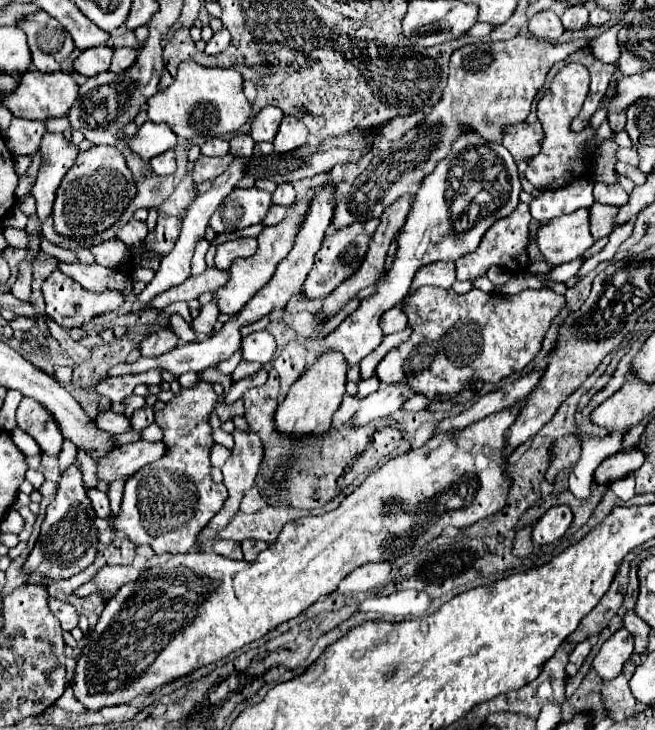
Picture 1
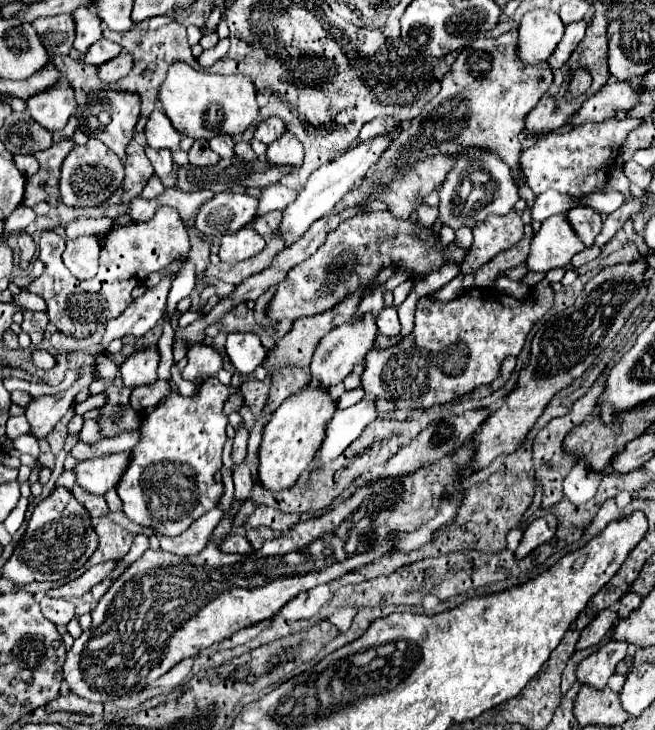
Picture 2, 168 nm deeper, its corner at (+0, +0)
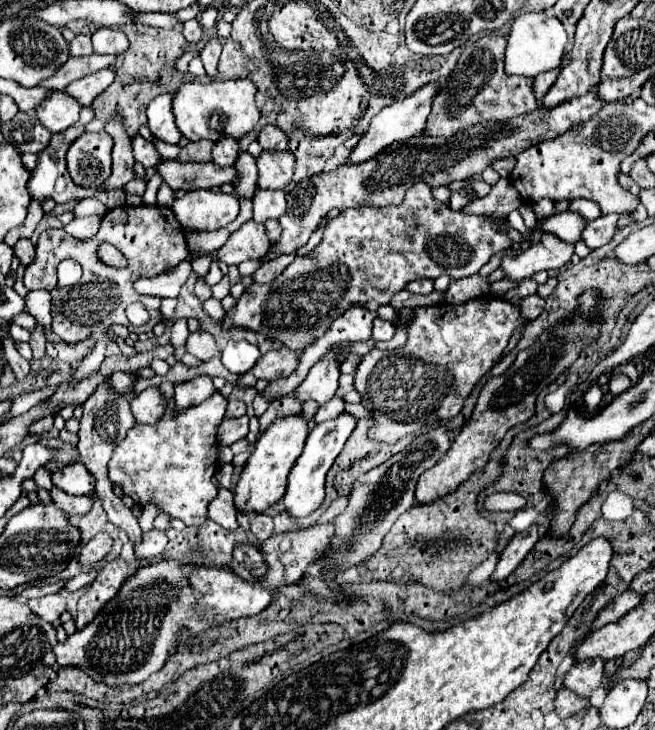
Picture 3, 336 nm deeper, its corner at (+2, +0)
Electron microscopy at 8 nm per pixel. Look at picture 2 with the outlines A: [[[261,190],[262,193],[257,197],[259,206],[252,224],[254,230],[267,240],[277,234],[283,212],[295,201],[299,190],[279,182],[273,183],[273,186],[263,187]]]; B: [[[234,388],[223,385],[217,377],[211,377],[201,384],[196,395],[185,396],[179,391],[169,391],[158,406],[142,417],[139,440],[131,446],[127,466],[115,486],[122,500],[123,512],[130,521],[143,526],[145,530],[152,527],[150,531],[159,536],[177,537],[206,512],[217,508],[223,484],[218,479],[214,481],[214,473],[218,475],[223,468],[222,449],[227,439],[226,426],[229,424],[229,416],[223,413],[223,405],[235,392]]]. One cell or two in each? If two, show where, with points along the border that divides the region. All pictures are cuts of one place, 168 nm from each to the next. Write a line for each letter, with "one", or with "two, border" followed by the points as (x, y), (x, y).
A: two, border (282, 212), (280, 210), (272, 210), (259, 215), (253, 220)
B: one

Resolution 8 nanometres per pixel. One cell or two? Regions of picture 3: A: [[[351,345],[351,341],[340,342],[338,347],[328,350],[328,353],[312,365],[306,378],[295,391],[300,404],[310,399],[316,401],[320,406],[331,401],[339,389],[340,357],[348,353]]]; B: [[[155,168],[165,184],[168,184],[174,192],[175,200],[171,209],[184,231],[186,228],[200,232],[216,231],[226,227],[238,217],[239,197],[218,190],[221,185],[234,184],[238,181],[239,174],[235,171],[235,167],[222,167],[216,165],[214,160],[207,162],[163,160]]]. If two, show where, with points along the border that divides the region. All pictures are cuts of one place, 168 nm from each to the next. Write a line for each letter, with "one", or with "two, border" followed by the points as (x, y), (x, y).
A: one
B: two, border (217, 189), (191, 190), (175, 198)

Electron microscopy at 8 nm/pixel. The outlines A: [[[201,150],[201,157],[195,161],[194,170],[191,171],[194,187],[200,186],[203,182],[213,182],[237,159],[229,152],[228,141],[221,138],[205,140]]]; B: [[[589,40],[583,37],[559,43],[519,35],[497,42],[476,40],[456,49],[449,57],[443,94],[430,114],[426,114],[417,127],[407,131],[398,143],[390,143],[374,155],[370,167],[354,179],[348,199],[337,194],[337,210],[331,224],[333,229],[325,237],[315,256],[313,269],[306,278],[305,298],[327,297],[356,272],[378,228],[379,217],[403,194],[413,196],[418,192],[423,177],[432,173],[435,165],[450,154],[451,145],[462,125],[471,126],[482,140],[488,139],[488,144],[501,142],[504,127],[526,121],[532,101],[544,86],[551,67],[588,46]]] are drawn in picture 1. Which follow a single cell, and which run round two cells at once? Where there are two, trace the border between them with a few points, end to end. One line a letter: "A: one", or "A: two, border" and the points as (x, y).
A: two, border (228, 152), (219, 156), (201, 155)
B: two, border (378, 218), (374, 217), (365, 221), (356, 221), (333, 229)

